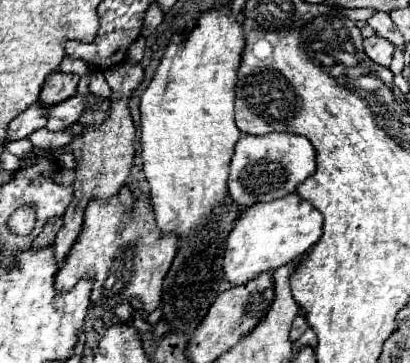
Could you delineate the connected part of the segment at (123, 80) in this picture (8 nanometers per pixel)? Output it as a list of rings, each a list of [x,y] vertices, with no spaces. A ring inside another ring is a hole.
[[[119,63],[107,71],[103,71],[113,95],[111,95],[111,111],[107,115],[107,119],[101,125],[91,125],[85,127],[83,133],[79,133],[71,143],[69,149],[73,151],[75,159],[77,159],[77,177],[73,181],[73,189],[75,189],[75,197],[71,201],[71,205],[67,207],[65,215],[63,215],[63,227],[55,237],[53,243],[53,251],[55,251],[55,259],[57,259],[57,267],[61,269],[69,249],[73,247],[73,243],[77,241],[77,235],[81,235],[81,227],[83,227],[83,217],[85,217],[85,207],[89,201],[97,199],[97,201],[109,201],[111,197],[115,197],[115,193],[121,189],[121,185],[125,183],[129,169],[133,165],[133,141],[135,141],[135,127],[129,115],[129,95],[133,93],[133,89],[141,83],[143,79],[143,67],[139,63]]]

